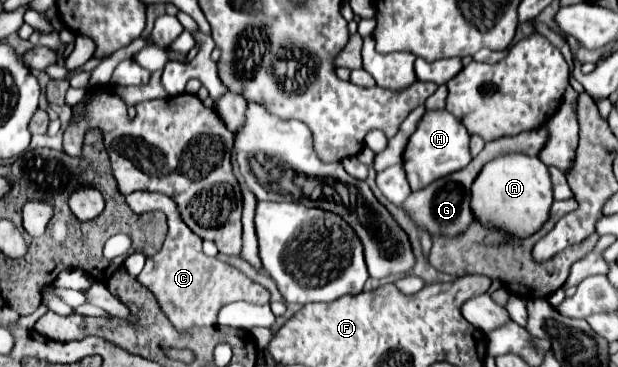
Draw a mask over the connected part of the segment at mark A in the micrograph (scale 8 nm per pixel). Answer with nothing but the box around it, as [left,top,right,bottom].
[472,153,552,237]

